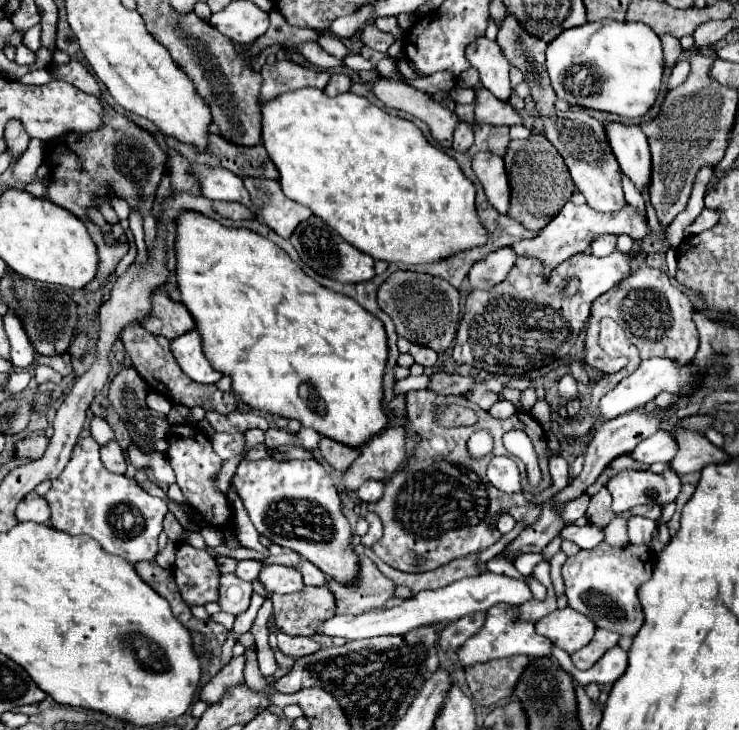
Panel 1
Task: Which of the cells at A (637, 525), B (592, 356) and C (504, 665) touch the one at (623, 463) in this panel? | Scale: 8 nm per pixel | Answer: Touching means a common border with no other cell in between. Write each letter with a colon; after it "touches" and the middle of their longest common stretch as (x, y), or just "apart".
A: apart
B: apart
C: apart

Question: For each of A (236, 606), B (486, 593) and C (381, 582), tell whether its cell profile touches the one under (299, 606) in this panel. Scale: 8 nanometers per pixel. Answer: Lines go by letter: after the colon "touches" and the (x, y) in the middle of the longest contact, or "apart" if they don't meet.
A: apart
B: touches (321, 622)
C: touches (333, 597)

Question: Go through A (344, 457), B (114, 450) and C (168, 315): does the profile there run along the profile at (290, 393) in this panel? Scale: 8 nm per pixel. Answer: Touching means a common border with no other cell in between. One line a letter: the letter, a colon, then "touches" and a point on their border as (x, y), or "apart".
A: touches (339, 442)
B: apart
C: touches (189, 311)

